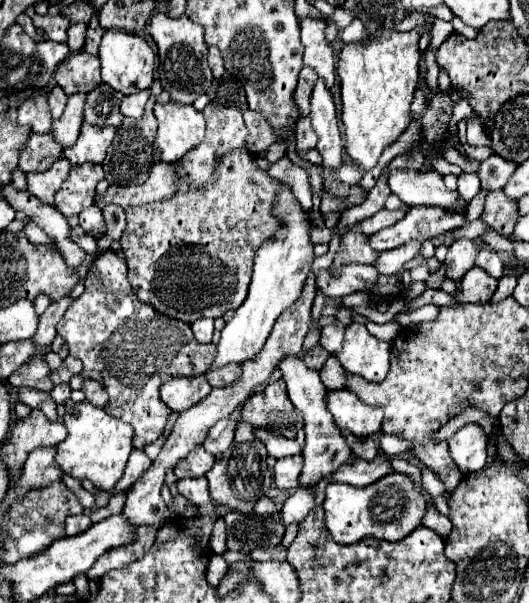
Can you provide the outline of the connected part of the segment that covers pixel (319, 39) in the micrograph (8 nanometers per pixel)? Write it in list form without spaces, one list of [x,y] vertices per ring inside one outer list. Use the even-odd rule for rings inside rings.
[[[304,19],[300,23],[302,27],[302,43],[306,47],[304,51],[304,65],[316,69],[316,73],[328,83],[328,87],[334,85],[334,79],[336,79],[336,53],[334,53],[334,47],[326,41],[326,23],[322,19]]]

